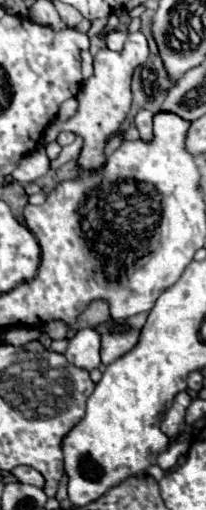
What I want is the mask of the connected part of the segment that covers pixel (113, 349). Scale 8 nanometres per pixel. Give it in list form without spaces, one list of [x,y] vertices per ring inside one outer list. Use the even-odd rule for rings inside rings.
[[[138,313],[134,317],[122,319],[122,321],[108,319],[96,327],[102,335],[100,357],[102,357],[104,365],[110,365],[112,361],[116,361],[124,353],[128,353],[138,343],[146,317],[148,317],[148,313]]]

